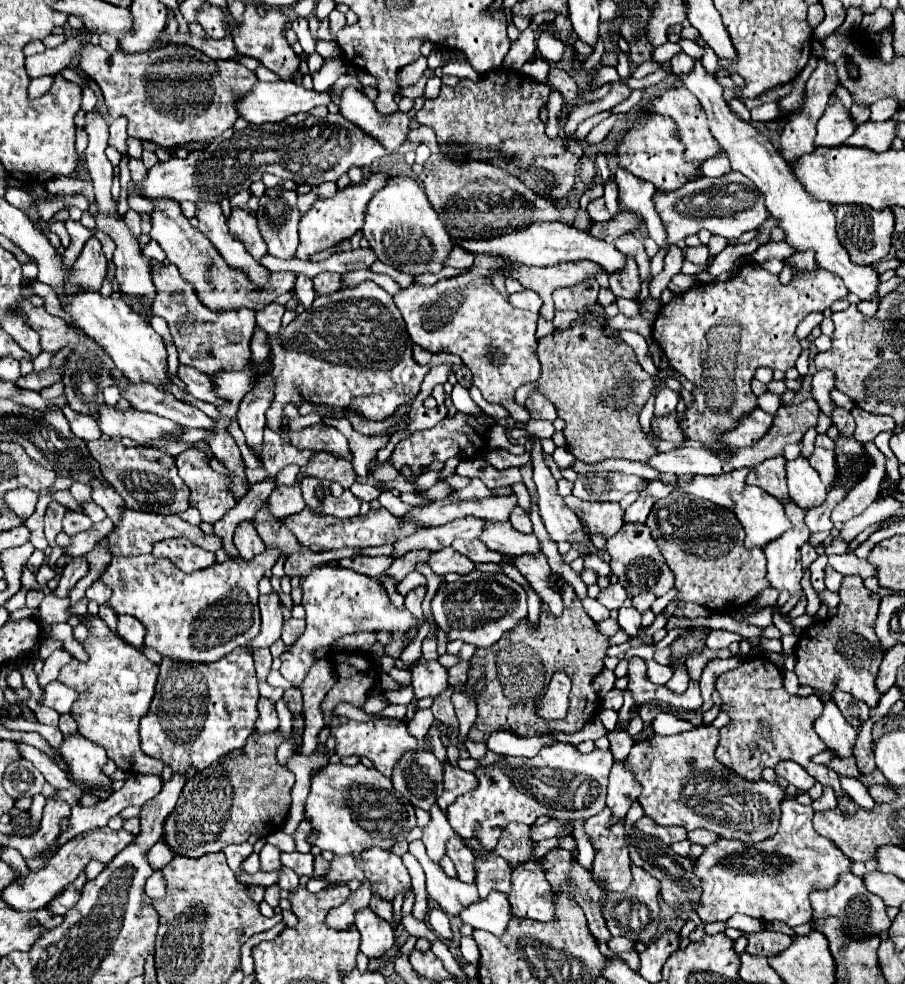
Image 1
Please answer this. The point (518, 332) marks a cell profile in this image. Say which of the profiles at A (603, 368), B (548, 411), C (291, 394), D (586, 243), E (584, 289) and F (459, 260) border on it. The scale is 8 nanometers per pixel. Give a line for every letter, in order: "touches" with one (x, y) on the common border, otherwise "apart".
A: touches (536, 380)
B: touches (529, 412)
C: touches (403, 320)
D: touches (494, 255)
E: apart
F: touches (472, 263)

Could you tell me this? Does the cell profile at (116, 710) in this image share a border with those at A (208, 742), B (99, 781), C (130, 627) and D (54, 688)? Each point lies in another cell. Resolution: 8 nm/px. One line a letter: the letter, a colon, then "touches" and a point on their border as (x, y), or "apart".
A: touches (144, 715)
B: touches (94, 743)
C: touches (124, 640)
D: touches (73, 690)

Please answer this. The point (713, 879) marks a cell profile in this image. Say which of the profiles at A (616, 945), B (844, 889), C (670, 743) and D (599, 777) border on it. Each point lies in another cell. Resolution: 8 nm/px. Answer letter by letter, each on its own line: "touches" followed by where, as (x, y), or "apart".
A: apart
B: touches (823, 889)
C: touches (765, 837)
D: apart

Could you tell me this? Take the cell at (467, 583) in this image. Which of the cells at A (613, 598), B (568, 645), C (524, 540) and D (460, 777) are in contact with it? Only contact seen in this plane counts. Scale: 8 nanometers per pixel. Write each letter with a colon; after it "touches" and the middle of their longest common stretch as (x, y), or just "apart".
A: apart
B: touches (503, 635)
C: apart
D: apart

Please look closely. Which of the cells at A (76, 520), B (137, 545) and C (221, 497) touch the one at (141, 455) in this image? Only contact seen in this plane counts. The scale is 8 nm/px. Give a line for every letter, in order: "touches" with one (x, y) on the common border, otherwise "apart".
A: apart
B: touches (150, 512)
C: touches (182, 480)

